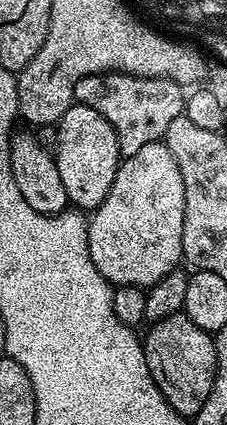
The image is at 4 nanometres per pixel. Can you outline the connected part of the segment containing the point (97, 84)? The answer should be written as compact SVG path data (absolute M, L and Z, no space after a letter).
M103 71L101 75L87 75L74 85L73 100L90 109L98 109L106 121L110 121L110 129L118 137L118 149L121 156L127 157L138 153L145 145L161 142L170 129L174 117L184 114L184 104L186 102L186 91L181 84L170 81L169 79L155 79L154 77L138 77L137 75L127 75L124 71Z

